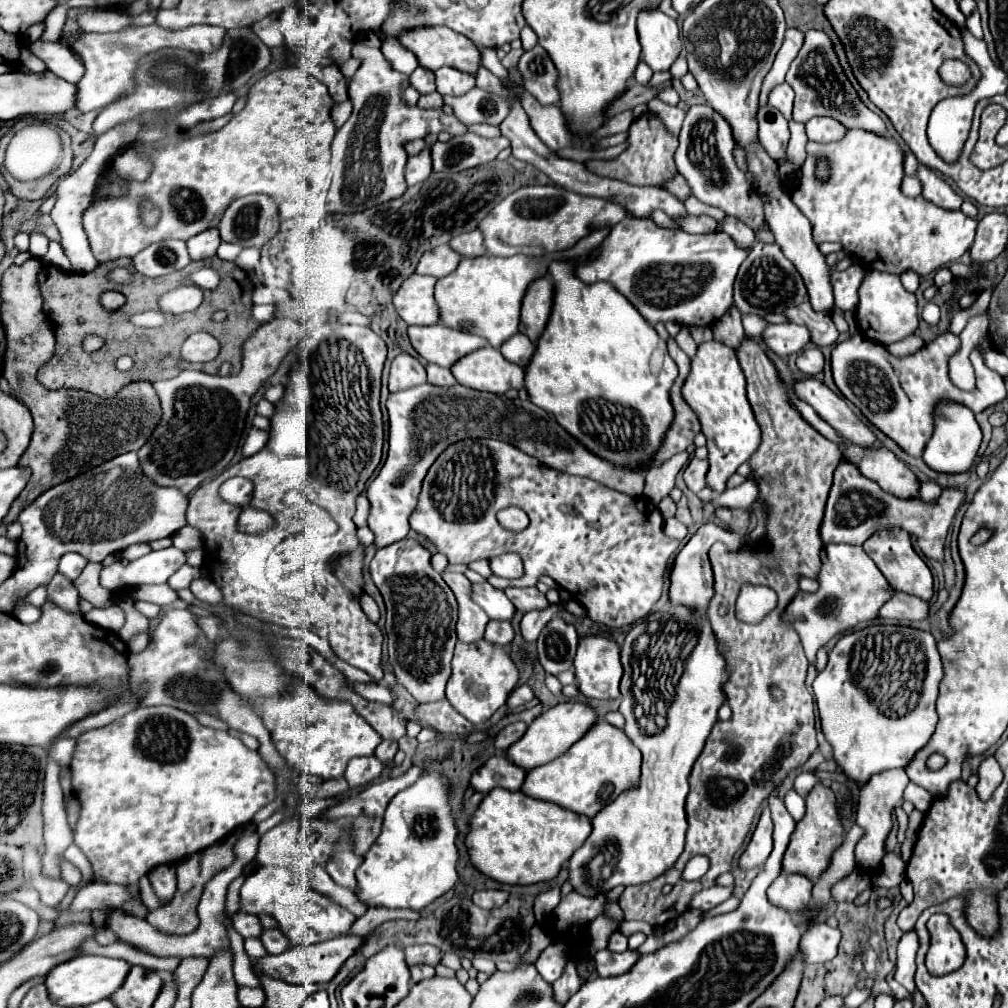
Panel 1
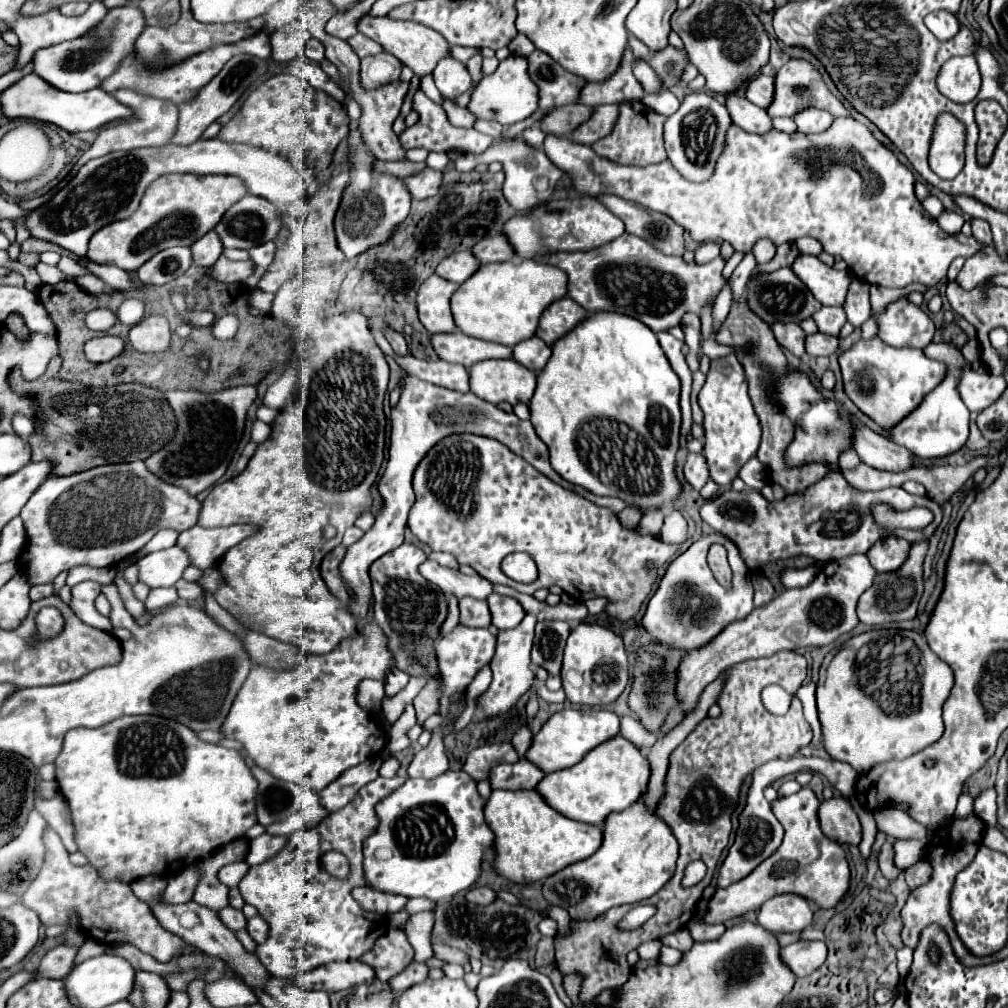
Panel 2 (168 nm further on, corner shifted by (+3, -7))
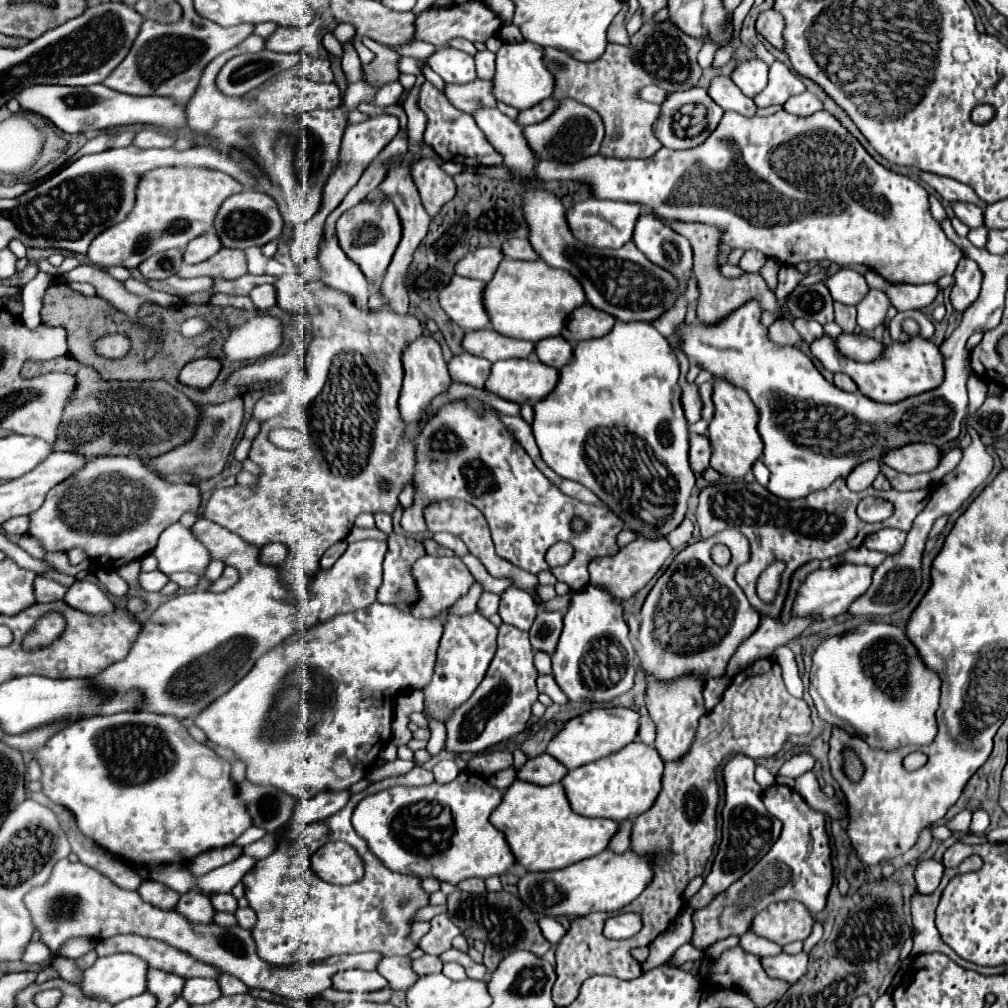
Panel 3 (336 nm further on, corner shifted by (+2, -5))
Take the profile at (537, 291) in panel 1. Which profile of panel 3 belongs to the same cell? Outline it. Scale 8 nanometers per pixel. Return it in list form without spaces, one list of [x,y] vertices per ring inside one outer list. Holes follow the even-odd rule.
[[[583,304],[575,308],[569,318],[565,328],[561,330],[561,336],[569,340],[569,344],[581,342],[581,340],[591,340],[591,338],[601,338],[613,328],[615,320],[613,316],[593,308],[591,304]]]

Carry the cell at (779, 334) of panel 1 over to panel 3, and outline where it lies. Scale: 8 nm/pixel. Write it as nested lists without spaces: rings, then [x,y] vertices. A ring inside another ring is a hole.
[[[843,332],[837,338],[833,338],[833,342],[843,356],[851,360],[859,360],[859,362],[871,362],[883,352],[883,344],[865,334],[845,334]]]

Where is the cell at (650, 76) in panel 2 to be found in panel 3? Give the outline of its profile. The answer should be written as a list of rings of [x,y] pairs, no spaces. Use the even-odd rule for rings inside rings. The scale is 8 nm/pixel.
[[[627,4],[623,8],[623,12],[613,20],[613,24],[609,26],[609,40],[611,42],[617,42],[617,44],[629,44],[629,36],[625,32],[625,26],[623,26],[623,18],[625,18],[625,12],[627,12]]]

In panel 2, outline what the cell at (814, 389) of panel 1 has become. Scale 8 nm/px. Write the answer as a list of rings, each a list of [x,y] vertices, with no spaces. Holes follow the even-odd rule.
[[[858,424],[856,428],[854,450],[858,452],[864,464],[878,470],[902,472],[914,466],[914,454],[908,448],[894,444],[892,440],[888,440],[882,434],[876,434],[864,424]]]

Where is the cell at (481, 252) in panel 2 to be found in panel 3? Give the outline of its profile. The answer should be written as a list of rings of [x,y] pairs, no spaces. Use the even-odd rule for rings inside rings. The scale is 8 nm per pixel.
[[[527,238],[505,240],[501,244],[501,252],[505,258],[513,258],[513,260],[539,260],[539,256],[535,254],[535,250],[531,248]]]

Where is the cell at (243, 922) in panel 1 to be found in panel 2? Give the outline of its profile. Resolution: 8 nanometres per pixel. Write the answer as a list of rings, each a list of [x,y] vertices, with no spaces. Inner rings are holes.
[[[226,906],[226,908],[220,910],[218,914],[220,914],[220,920],[222,920],[222,922],[232,930],[232,932],[246,928],[246,926],[244,926],[246,918],[244,918],[242,910],[236,910],[236,908],[232,908],[232,906]]]

